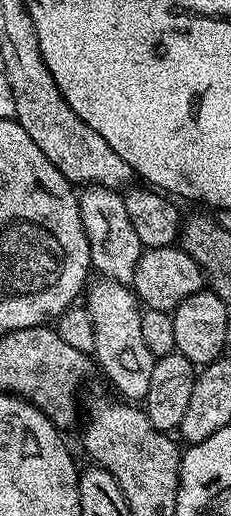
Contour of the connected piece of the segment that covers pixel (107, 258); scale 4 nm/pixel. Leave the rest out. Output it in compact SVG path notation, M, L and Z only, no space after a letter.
M84 186L78 192L81 223L85 229L85 237L89 241L91 266L98 274L107 279L126 285L134 284L137 261L143 256L145 248L137 241L137 233L129 221L129 213L125 210L125 201L119 191L111 191L108 187Z

